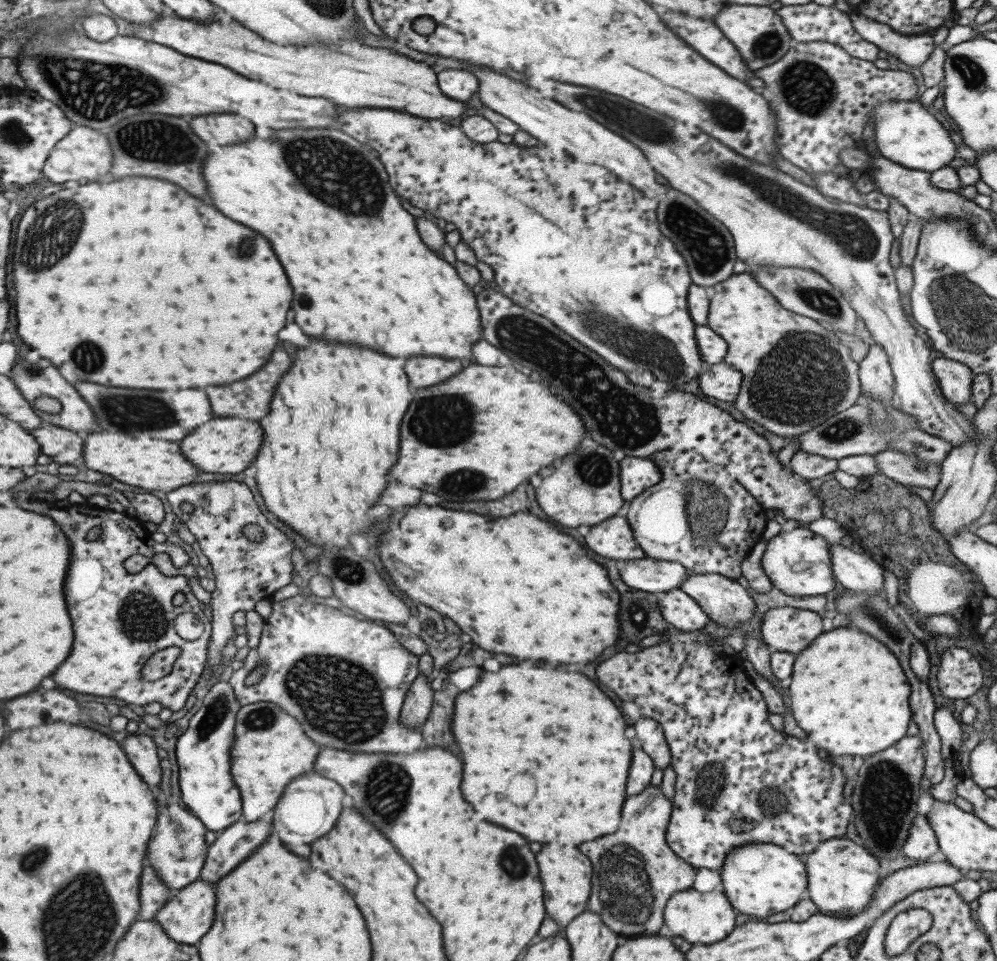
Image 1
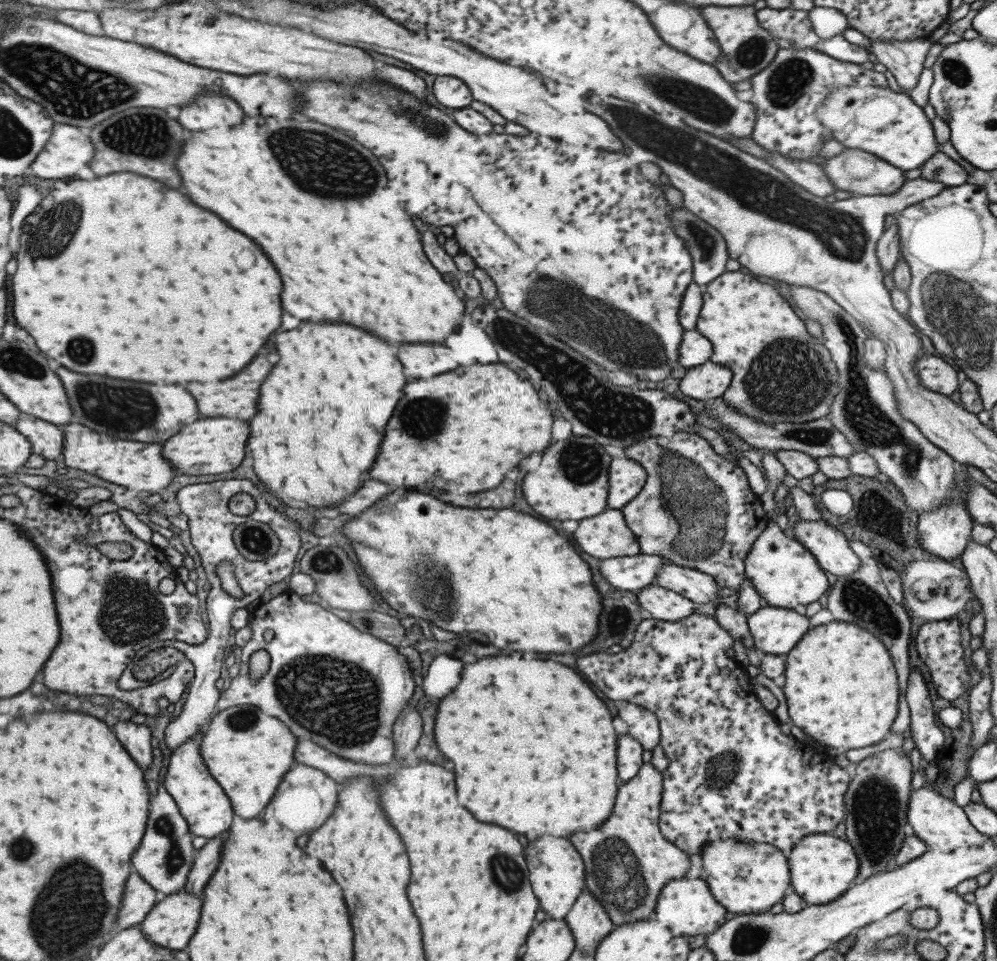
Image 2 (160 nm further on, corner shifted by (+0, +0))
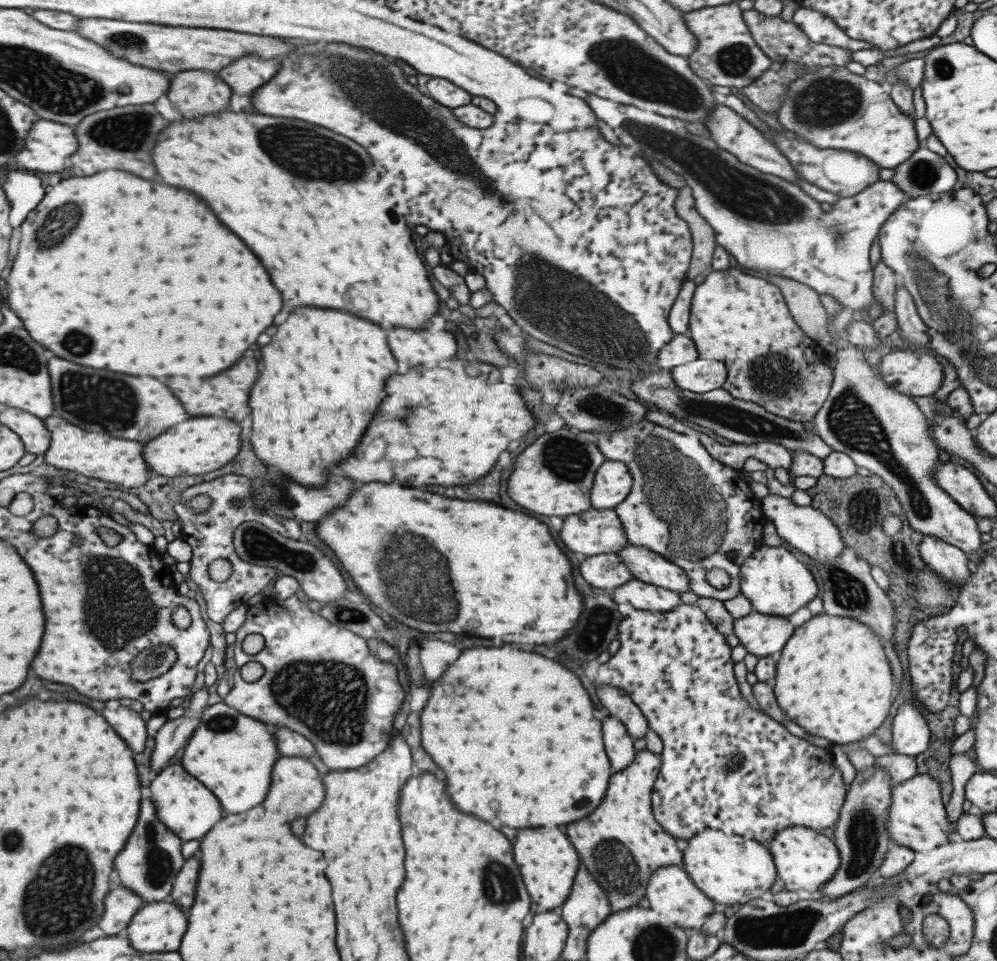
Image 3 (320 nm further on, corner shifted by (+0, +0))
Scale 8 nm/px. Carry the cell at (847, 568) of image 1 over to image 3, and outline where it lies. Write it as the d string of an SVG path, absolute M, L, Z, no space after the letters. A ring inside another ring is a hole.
M771 493L760 501L762 515L773 525L777 536L793 549L819 563L832 561L841 552L843 544L837 528L818 510L811 506L797 506L790 499Z

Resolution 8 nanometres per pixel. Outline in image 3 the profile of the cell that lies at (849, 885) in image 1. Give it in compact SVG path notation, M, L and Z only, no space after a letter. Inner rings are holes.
M787 827L765 844L772 856L776 877L781 879L785 891L809 896L819 892L820 886L832 878L841 864L841 857L833 841L807 827Z

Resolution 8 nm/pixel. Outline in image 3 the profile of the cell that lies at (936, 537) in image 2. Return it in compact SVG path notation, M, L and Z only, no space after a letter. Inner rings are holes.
M928 534L923 535L918 548L926 569L938 574L948 584L960 588L970 576L972 570L960 548Z

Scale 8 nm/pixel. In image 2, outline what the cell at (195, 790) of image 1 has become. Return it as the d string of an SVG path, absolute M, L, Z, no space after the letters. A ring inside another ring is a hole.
M213 715L205 721L205 725L195 733L193 739L185 741L181 747L177 747L169 758L165 778L163 778L163 787L174 799L180 815L188 824L188 832L194 836L203 836L207 840L217 837L223 831L226 831L231 824L234 812L229 806L229 799L223 789L217 785L213 777L207 772L207 767L203 764L201 757L201 738L207 732L209 721Z

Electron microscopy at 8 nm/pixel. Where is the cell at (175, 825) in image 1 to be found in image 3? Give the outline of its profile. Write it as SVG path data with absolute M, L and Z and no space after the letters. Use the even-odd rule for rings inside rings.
M141 798L139 816L134 824L133 834L125 841L125 848L117 854L113 870L117 874L115 881L134 892L145 903L168 899L171 885L176 874L180 871L183 858L180 853L183 841L175 836L156 817L150 798Z

